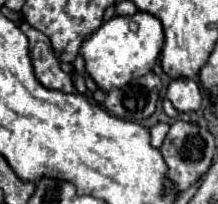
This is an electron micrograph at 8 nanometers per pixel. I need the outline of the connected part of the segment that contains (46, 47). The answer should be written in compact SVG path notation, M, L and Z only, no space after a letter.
M26 22L20 26L20 30L30 40L30 58L32 58L34 74L40 80L40 84L50 88L50 90L72 94L74 84L72 84L70 76L60 68L60 62L58 62L52 46L50 46L50 38L46 38L42 32L34 30Z

